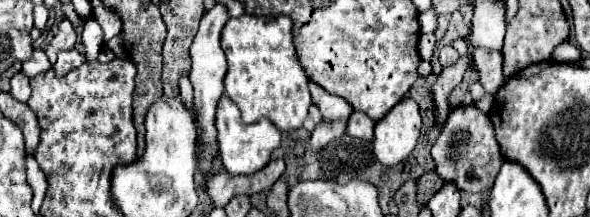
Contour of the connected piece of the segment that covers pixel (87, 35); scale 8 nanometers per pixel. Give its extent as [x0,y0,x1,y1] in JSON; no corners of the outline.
[82,17,104,61]

